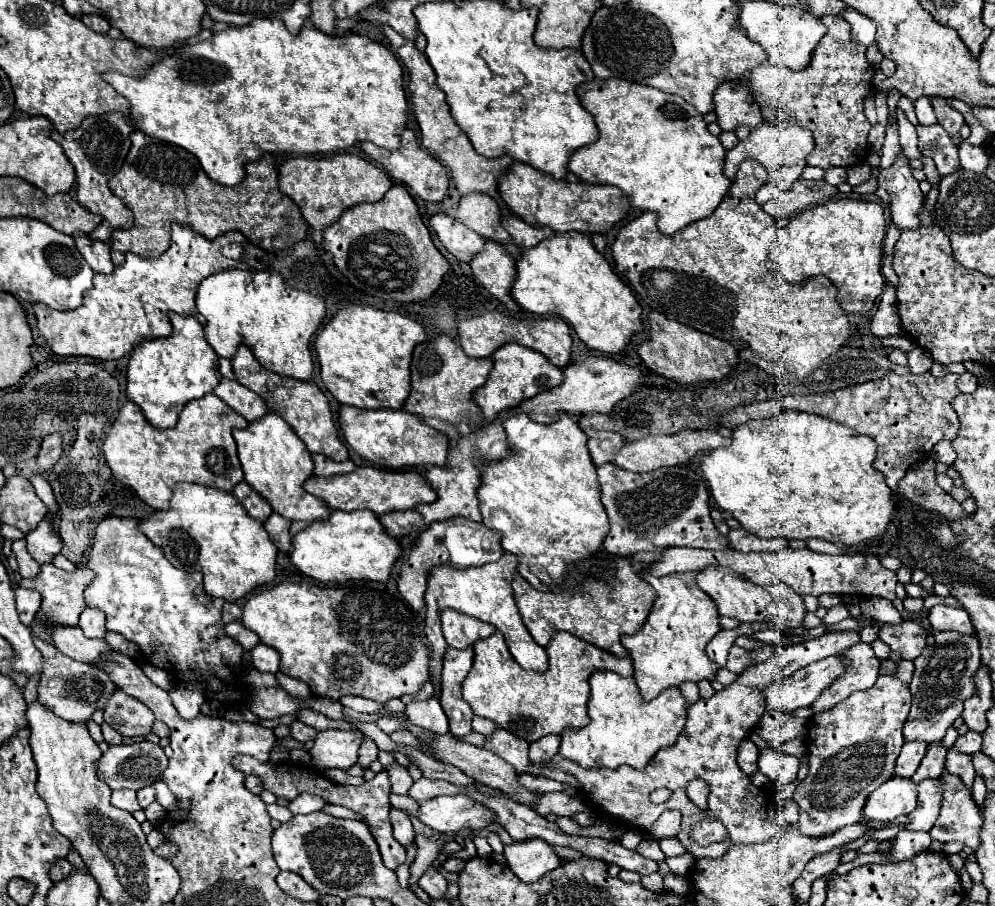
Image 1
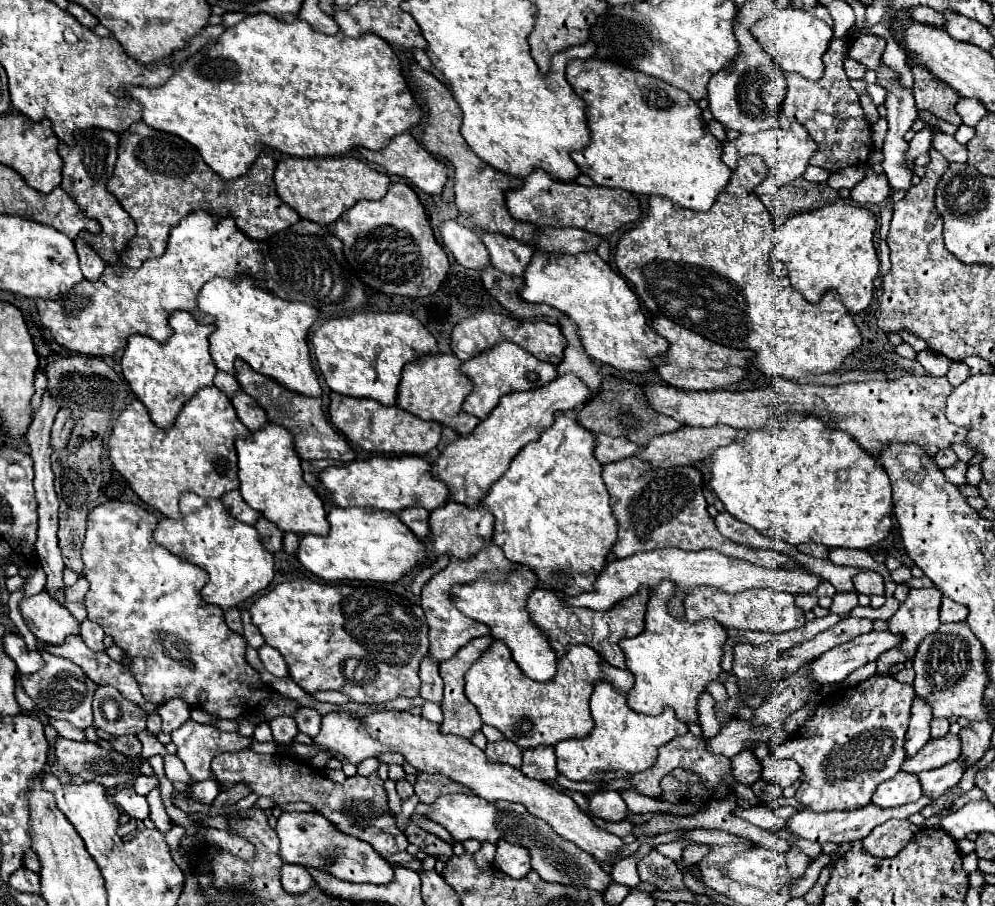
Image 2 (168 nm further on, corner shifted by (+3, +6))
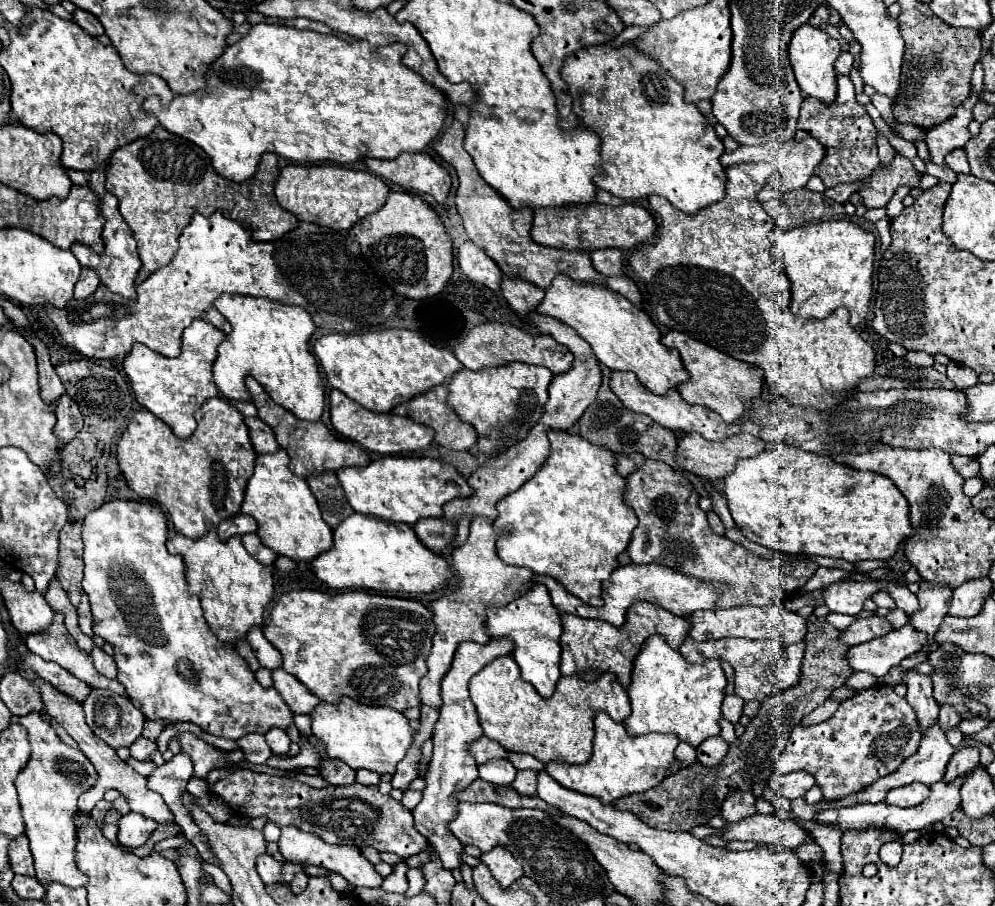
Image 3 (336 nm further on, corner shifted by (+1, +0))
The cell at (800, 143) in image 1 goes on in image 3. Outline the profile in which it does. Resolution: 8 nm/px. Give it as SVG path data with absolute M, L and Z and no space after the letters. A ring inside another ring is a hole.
M807 137L803 141L785 141L785 143L783 141L771 141L771 143L757 145L757 147L741 145L731 153L723 153L721 155L721 165L731 167L735 163L745 163L745 161L769 163L781 175L781 193L787 193L787 191L795 191L795 189L805 187L809 177L815 173L815 167L823 161L823 157L825 157L825 147L819 141L815 141L813 137Z

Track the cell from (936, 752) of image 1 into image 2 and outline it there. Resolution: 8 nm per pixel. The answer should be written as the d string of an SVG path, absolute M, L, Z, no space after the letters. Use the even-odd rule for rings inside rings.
M933 719L931 721L931 739L945 737L949 733L949 721L947 719Z

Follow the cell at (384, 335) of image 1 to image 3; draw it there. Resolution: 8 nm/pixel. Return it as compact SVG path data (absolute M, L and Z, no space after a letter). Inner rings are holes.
M385 329L385 331L375 331L375 333L363 333L363 335L329 333L315 341L313 351L315 351L321 367L325 369L325 375L327 375L327 381L331 383L331 387L339 389L349 399L357 401L361 407L371 409L375 413L389 413L399 403L405 403L405 401L413 399L415 395L423 395L435 385L443 385L457 371L463 369L463 365L457 361L457 357L451 351L431 345L417 331L409 331L409 329Z

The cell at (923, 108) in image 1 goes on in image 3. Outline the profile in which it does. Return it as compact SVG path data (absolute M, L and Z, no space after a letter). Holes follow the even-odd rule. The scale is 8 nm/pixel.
M899 187L897 191L895 191L895 195L893 195L893 199L887 203L887 217L889 219L895 219L901 211L903 211L903 197L909 193L909 187Z

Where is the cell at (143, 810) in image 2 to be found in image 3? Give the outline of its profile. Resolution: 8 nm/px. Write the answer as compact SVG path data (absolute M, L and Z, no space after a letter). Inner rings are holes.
M127 813L119 821L119 835L117 841L127 847L139 847L149 841L153 831L157 829L157 821L143 817L139 813Z

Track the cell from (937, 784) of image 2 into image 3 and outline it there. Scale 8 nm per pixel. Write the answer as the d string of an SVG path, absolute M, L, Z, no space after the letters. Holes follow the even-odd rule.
M963 747L959 751L955 751L955 755L951 757L949 765L947 765L947 773L945 773L945 781L957 779L961 775L965 775L967 771L971 771L971 767L975 767L975 763L979 763L979 749L977 747Z

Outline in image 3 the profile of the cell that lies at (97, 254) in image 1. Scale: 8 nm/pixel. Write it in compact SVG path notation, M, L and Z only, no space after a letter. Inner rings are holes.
M83 269L81 271L81 277L79 277L77 285L75 285L75 299L77 301L87 299L89 295L93 295L97 291L97 287L99 287L99 277L95 275L95 271Z

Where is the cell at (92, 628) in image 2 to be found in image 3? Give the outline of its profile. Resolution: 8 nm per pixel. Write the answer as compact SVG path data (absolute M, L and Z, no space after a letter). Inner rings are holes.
M95 647L95 649L91 651L91 657L93 657L93 661L95 661L95 669L97 669L101 675L105 675L105 677L109 677L109 679L115 679L115 677L117 677L117 667L115 667L113 657L109 657L107 653L103 653L101 647Z

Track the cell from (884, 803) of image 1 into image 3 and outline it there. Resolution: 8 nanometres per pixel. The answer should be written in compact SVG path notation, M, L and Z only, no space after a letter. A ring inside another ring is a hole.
M909 783L907 787L899 787L887 793L885 803L897 805L897 807L915 807L923 803L929 795L929 787L923 783Z

